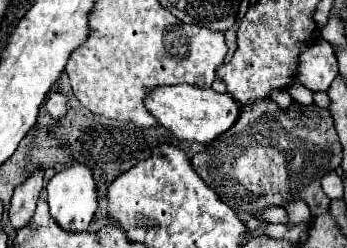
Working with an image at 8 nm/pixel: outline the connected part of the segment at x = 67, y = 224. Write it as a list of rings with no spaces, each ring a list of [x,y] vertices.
[[[73,163],[71,167],[57,173],[47,183],[47,203],[51,217],[65,229],[65,231],[87,231],[95,211],[97,211],[97,185],[93,179],[93,171],[81,163]]]

